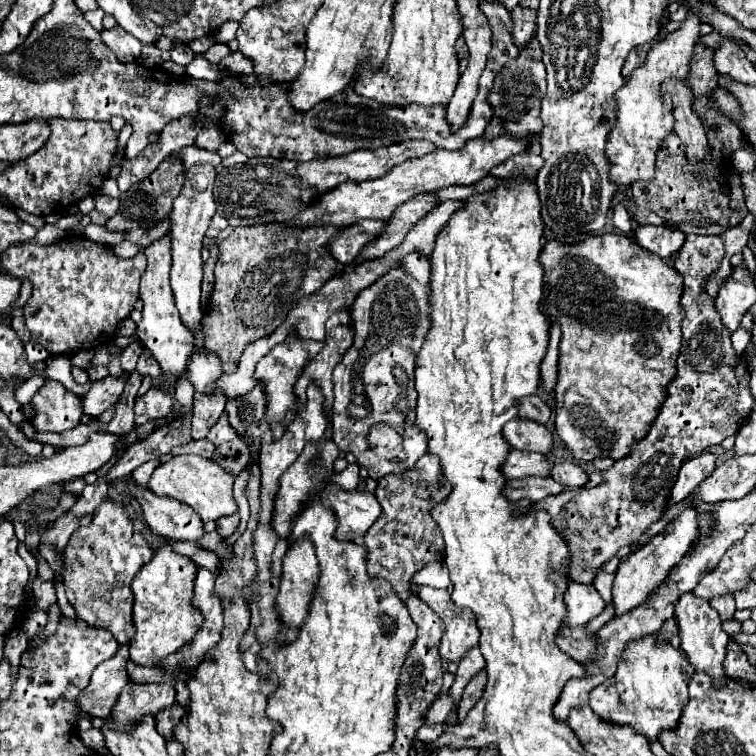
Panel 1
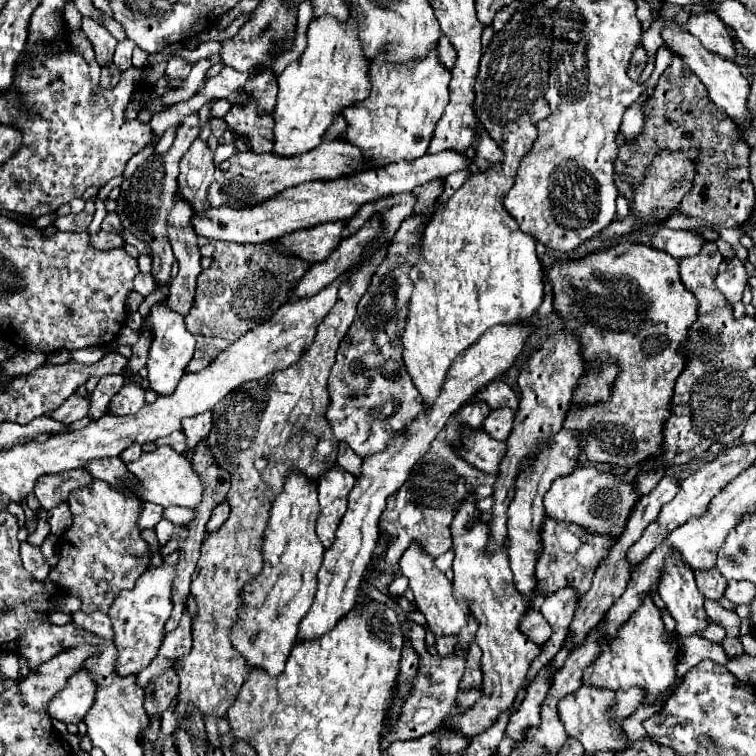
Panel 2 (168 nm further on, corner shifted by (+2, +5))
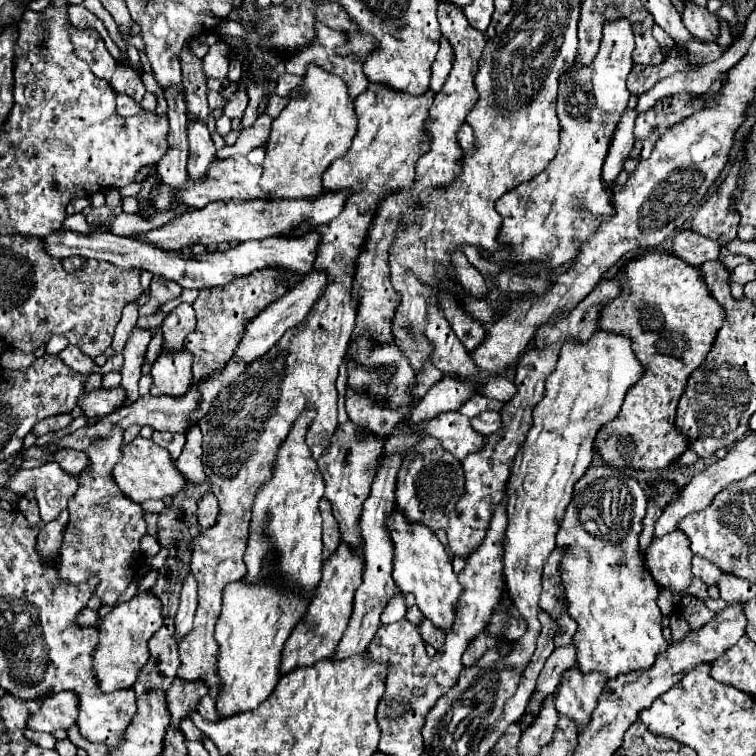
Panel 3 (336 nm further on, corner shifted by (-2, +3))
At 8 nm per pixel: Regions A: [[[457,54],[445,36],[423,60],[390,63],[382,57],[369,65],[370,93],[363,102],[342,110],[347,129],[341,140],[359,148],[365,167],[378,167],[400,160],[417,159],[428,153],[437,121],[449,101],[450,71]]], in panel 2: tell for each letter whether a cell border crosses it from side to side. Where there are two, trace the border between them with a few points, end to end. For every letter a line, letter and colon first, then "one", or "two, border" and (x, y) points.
A: two, border (435, 46), (437, 59), (446, 69), (450, 70)

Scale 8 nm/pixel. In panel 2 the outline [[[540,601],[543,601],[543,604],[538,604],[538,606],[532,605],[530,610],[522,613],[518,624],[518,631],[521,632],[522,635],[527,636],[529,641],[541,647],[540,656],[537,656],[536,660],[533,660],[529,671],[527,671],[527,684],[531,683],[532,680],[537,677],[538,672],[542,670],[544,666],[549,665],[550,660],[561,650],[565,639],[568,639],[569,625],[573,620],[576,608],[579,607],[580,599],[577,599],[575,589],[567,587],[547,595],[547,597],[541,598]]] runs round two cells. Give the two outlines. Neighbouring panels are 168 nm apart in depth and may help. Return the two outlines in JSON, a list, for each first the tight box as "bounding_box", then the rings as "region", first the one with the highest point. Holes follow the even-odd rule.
[{"bounding_box":[526,587,580,683],"region":[[[567,587],[541,598],[543,604],[537,606],[543,618],[552,628],[552,635],[540,645],[540,656],[531,663],[529,671],[527,671],[526,683],[531,683],[540,670],[544,666],[548,666],[551,659],[561,650],[565,639],[568,639],[569,625],[573,620],[576,608],[579,607],[580,599],[577,599],[575,589]]]},{"bounding_box":[518,605,552,645],"region":[[[532,605],[530,610],[522,613],[518,624],[518,631],[527,636],[529,641],[535,644],[543,645],[552,635],[552,628],[543,618],[537,606]]]}]

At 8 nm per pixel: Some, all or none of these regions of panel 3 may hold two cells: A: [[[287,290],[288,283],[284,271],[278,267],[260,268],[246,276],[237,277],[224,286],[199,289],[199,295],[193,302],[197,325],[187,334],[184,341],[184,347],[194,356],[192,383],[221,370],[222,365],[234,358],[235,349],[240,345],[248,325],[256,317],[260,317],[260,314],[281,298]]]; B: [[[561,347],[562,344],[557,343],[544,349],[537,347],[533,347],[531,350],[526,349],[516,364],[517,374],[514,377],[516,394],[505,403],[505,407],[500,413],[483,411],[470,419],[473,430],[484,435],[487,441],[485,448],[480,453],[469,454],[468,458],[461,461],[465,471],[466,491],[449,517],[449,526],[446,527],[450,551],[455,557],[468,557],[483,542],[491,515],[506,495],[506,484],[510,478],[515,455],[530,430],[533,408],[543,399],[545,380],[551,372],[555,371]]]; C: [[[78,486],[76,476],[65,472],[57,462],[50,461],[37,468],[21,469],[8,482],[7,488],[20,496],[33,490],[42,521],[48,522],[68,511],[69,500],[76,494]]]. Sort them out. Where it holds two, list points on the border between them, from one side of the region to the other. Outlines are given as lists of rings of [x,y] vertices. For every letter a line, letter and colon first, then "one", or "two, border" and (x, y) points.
A: one
B: two, border (500, 413), (500, 427), (495, 433), (491, 433), (486, 437)
C: one

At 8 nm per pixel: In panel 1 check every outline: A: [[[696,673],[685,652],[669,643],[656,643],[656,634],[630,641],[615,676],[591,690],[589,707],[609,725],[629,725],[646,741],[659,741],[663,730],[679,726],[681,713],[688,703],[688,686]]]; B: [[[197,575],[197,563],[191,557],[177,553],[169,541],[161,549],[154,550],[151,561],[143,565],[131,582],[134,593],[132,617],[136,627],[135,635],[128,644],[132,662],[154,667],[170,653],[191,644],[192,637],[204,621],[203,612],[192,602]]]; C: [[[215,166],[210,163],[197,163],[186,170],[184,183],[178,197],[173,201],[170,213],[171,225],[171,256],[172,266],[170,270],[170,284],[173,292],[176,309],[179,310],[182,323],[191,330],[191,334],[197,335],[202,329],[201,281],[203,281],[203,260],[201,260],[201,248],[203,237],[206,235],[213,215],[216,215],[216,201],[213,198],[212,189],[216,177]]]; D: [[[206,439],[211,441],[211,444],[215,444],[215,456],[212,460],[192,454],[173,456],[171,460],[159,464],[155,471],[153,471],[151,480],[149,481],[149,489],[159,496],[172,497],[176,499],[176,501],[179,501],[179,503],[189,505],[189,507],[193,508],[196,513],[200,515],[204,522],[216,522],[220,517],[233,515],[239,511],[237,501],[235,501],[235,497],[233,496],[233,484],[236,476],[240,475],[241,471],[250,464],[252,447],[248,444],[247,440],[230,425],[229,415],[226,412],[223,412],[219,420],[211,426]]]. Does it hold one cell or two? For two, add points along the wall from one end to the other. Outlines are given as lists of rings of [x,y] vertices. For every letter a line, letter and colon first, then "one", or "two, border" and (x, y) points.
A: one
B: one
C: one
D: two, border (212, 460), (224, 468), (236, 475)

